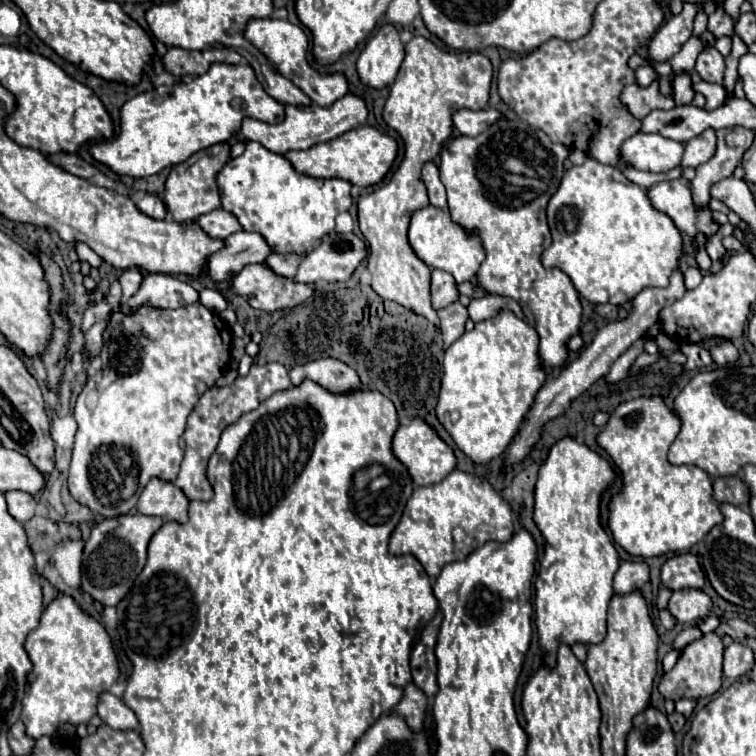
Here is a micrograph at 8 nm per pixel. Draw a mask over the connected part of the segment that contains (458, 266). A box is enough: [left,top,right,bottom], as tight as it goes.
[408,206,486,284]

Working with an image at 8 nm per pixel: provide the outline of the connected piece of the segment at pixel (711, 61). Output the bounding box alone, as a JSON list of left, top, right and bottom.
[696,46,724,84]

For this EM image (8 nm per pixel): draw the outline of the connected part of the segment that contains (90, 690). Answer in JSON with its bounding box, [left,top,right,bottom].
[20,596,118,740]

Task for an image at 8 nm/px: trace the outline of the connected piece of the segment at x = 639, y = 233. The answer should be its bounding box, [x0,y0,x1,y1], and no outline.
[542,156,682,306]

